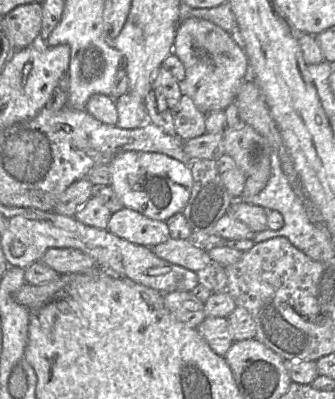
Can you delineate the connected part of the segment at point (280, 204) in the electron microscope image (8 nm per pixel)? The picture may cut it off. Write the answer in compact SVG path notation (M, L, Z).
M271 146L272 152L270 155L271 174L265 188L253 196L242 195L238 200L243 202L261 206L266 210L276 210L281 213L284 219L284 226L276 231L266 229L255 233L253 238L254 243L260 243L275 237L286 237L300 251L304 252L314 243L314 226L310 214L306 210L304 203L295 194L287 176L284 174L281 167L281 160L278 153L275 153Z

